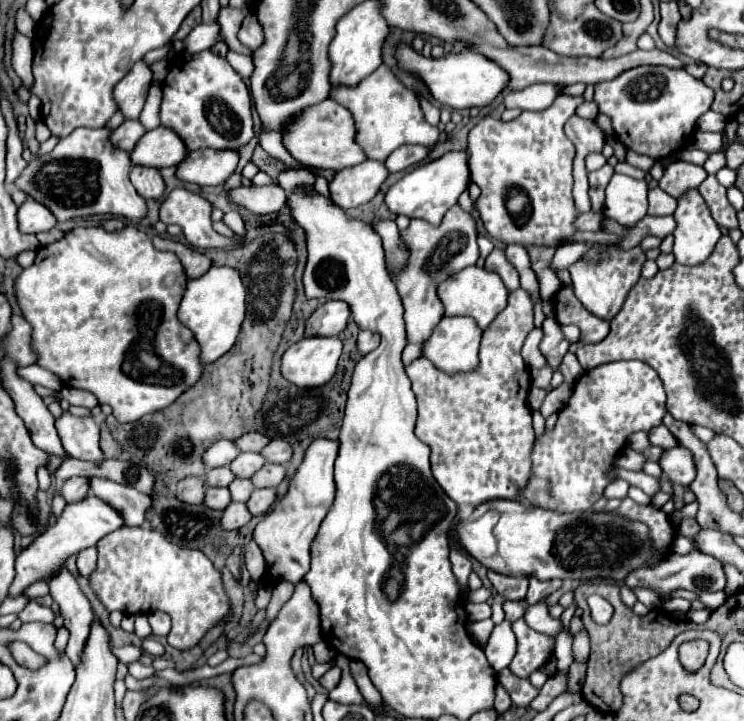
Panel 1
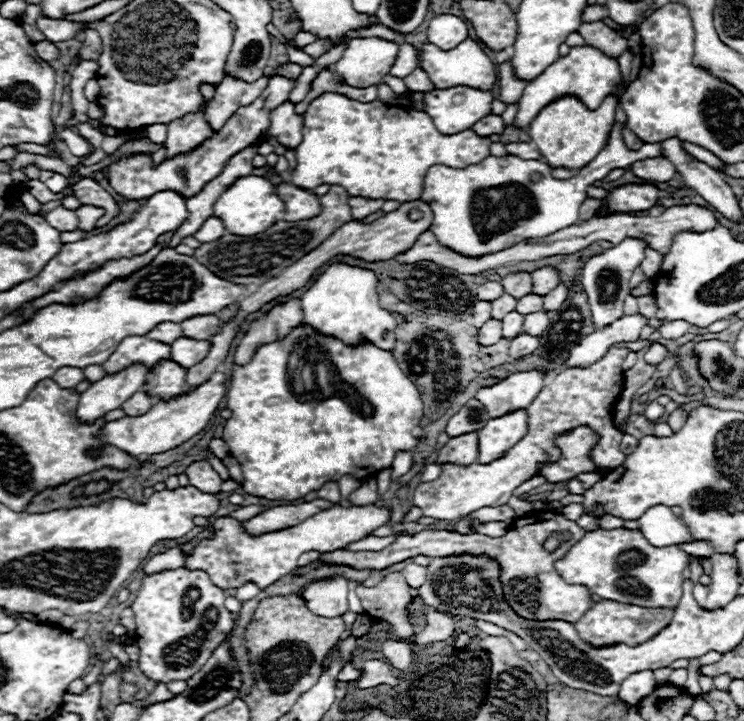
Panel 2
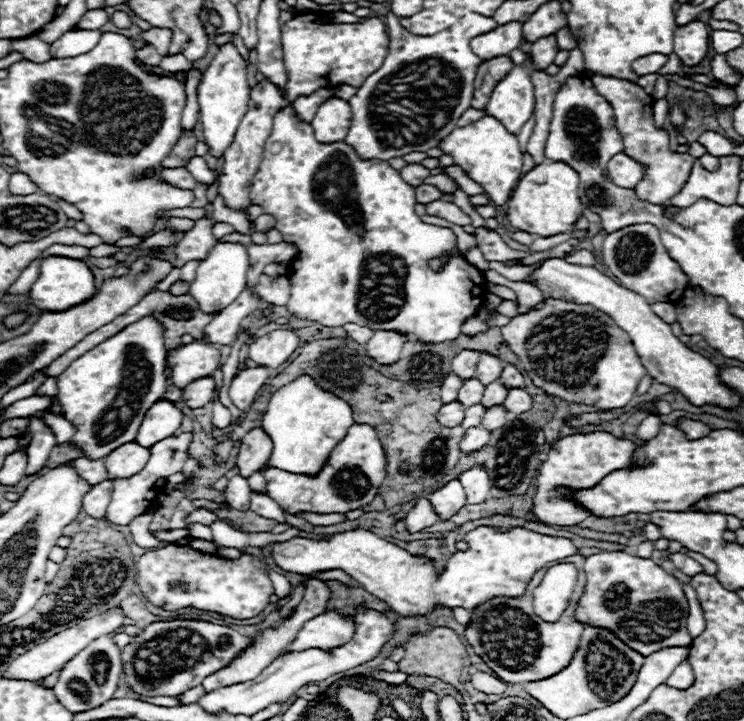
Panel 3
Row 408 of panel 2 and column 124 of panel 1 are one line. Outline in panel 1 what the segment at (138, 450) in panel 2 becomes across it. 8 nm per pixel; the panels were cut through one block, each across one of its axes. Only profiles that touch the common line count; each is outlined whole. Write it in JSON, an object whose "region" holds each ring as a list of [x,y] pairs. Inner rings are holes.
{"region":[[[110,128],[74,130],[56,144],[52,154],[34,158],[16,180],[16,186],[28,192],[32,200],[40,200],[48,206],[58,222],[94,214],[120,214],[138,222],[146,214],[146,202],[128,178],[132,168],[130,154],[114,146],[110,134]]]}

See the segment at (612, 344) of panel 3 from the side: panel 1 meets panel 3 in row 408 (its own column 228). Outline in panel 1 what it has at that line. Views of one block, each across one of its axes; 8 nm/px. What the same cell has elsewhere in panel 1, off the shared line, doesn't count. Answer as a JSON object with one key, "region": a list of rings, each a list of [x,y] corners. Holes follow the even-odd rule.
{"region":[[[122,526],[120,530],[104,536],[98,542],[98,568],[90,576],[92,588],[106,606],[108,612],[120,610],[124,614],[150,614],[154,610],[162,610],[172,618],[172,630],[168,634],[168,644],[180,650],[192,648],[198,640],[220,620],[224,620],[230,612],[230,600],[224,590],[222,572],[212,566],[212,562],[200,552],[190,548],[180,548],[160,536],[160,532],[152,528],[128,528]]]}

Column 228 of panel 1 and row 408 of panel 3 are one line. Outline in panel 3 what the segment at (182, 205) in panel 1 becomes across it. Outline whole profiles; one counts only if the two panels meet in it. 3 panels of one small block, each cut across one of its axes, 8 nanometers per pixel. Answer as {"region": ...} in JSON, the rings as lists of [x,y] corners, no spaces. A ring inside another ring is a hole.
{"region":[[[250,366],[242,370],[238,378],[230,384],[230,398],[234,406],[238,410],[246,410],[254,402],[258,390],[268,382],[268,378],[270,370],[266,366]]]}

